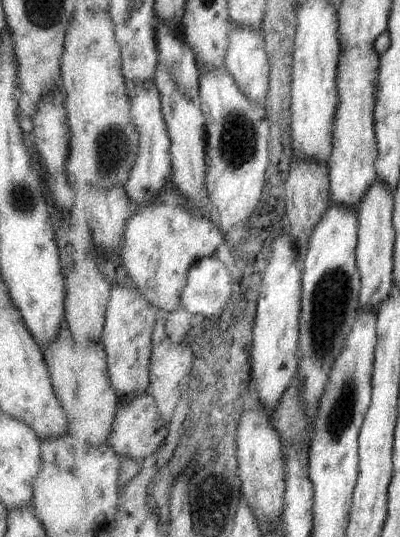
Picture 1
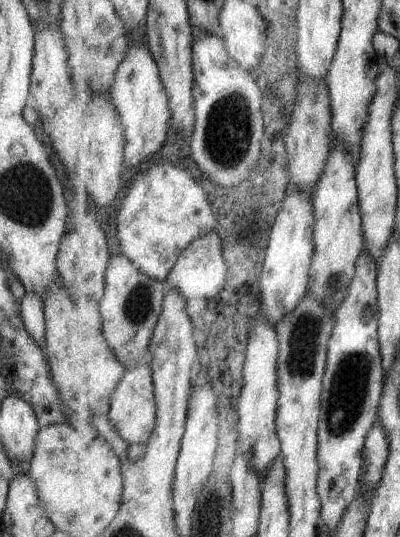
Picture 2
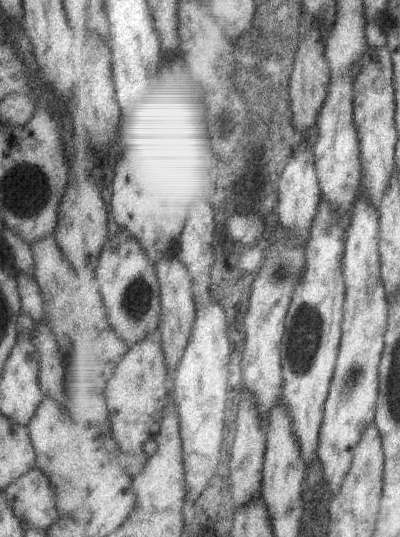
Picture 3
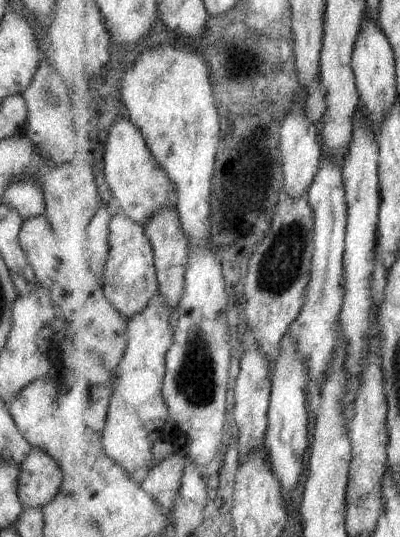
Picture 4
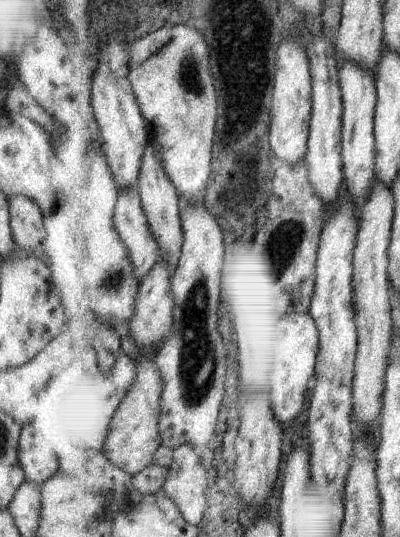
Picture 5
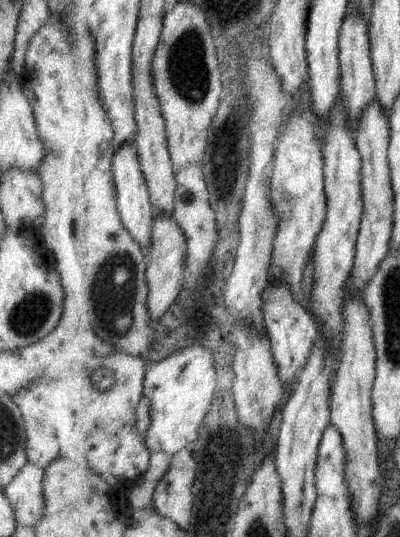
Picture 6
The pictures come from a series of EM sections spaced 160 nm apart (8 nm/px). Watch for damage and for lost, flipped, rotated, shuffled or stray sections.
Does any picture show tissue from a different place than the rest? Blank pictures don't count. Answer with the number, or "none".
none

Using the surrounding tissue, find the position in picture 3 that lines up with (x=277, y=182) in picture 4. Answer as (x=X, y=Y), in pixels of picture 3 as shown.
(x=277, y=182)

